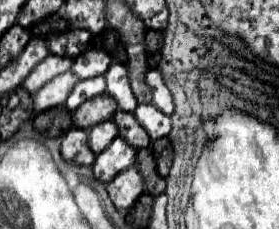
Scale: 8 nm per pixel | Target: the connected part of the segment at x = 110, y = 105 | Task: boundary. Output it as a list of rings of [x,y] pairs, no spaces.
[[[103,93],[103,95],[97,95],[97,97],[85,101],[83,105],[79,105],[73,111],[73,123],[79,129],[89,129],[101,121],[111,119],[115,115],[115,111],[117,111],[117,101],[109,93]]]

